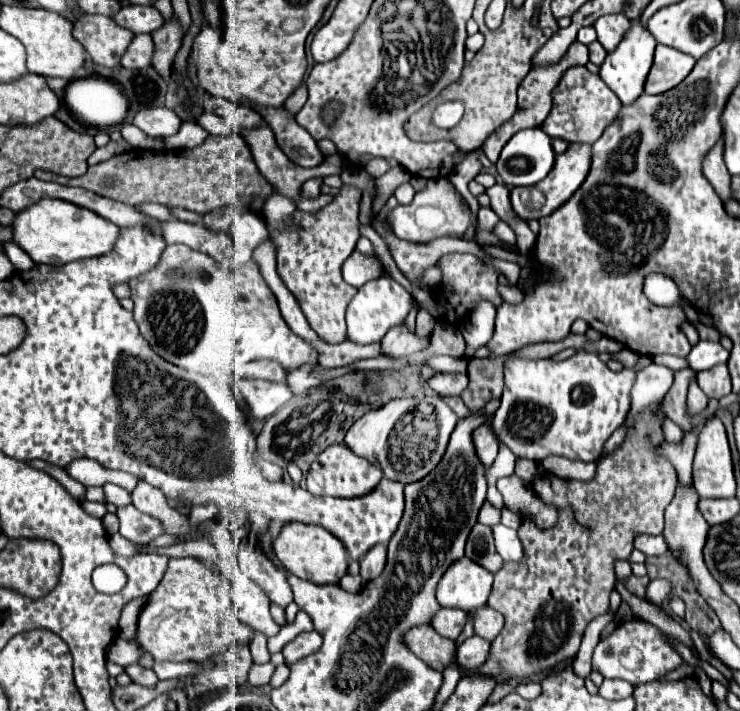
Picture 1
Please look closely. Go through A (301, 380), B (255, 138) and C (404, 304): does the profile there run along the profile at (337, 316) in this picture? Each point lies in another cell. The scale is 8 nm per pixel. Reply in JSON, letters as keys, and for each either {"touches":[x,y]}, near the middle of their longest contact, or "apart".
{"A":"apart","B":{"touches":[317,211]},"C":{"touches":[346,314]}}

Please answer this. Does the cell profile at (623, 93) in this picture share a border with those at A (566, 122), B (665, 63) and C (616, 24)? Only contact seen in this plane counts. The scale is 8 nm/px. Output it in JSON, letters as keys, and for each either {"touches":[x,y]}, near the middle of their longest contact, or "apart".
{"A":{"touches":[610,89]},"B":{"touches":[650,68]},"C":{"touches":[622,38]}}

